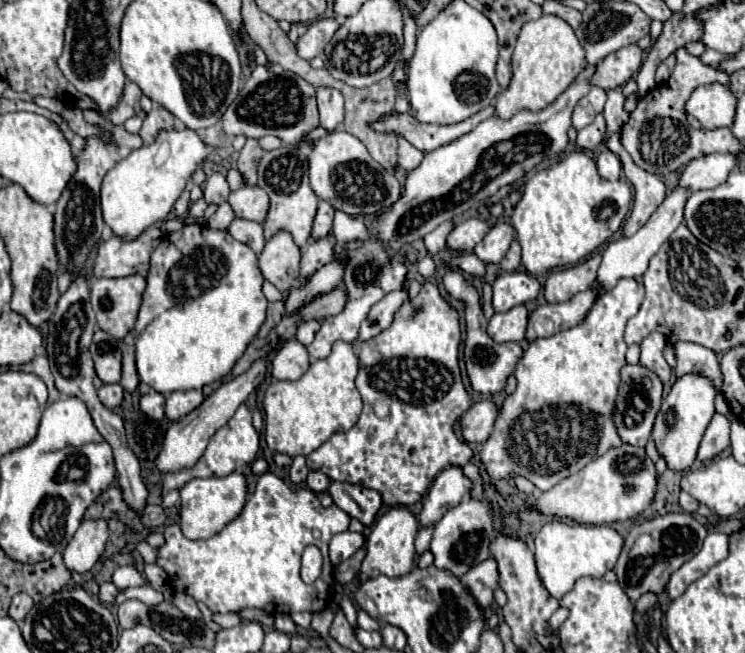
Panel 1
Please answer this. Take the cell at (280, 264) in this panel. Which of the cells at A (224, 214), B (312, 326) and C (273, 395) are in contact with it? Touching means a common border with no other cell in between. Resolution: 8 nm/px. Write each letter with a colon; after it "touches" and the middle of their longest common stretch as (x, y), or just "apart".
A: apart
B: apart
C: apart

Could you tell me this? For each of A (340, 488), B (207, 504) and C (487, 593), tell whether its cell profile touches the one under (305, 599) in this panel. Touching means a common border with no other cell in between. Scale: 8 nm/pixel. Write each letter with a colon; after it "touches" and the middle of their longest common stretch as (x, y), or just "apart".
A: touches (343, 509)
B: touches (214, 533)
C: apart

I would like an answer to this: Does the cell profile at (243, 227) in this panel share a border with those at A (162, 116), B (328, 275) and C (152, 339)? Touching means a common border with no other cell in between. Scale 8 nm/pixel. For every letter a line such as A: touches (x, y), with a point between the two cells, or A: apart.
A: apart
B: apart
C: touches (241, 241)

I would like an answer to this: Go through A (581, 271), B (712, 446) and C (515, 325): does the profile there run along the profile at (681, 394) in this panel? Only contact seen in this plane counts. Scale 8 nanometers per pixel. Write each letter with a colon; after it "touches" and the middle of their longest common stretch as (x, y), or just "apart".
A: apart
B: touches (703, 435)
C: apart

